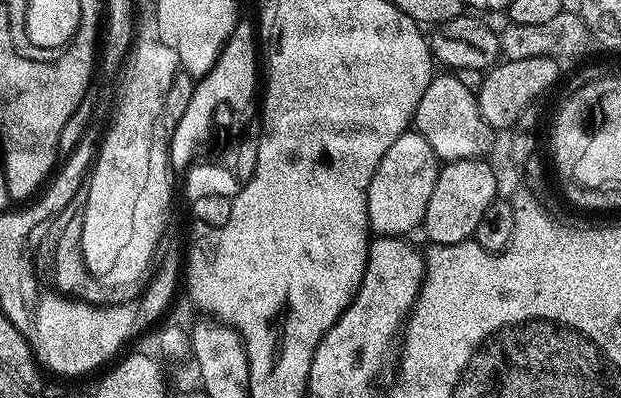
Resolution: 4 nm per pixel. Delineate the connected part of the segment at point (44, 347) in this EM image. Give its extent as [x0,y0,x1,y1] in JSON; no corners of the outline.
[29,291,135,377]

